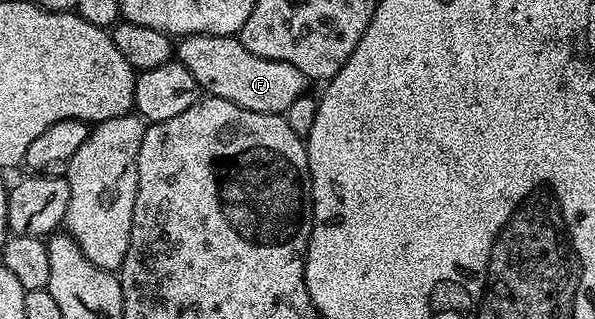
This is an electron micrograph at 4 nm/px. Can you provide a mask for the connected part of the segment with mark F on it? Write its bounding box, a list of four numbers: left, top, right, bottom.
[177,32,309,116]

